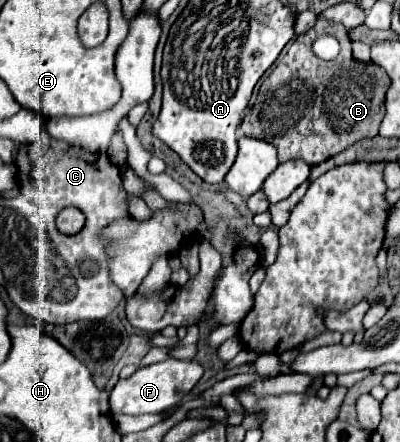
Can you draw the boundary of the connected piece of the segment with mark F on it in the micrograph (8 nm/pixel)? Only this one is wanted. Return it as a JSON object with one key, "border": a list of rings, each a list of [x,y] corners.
{"border":[[[161,361],[137,369],[129,379],[119,381],[109,397],[113,413],[125,415],[143,415],[143,413],[161,413],[175,403],[179,403],[201,379],[203,367],[197,361]]]}

